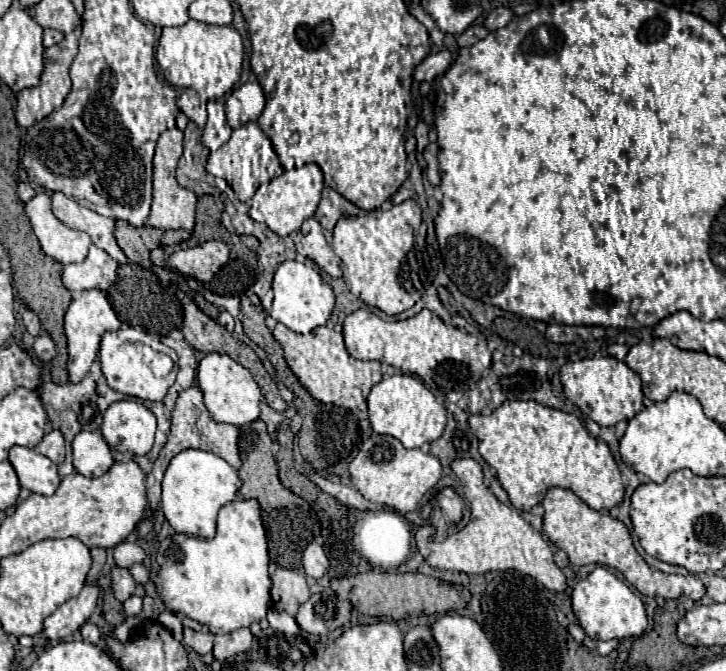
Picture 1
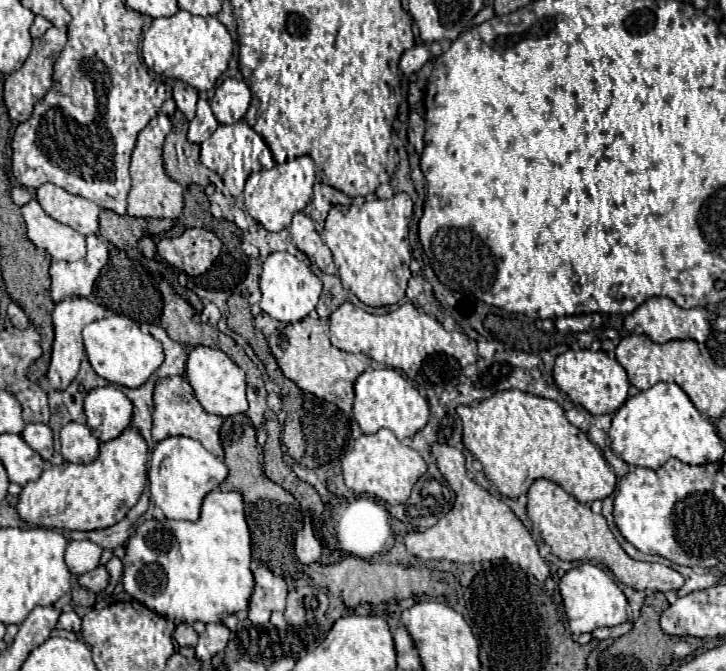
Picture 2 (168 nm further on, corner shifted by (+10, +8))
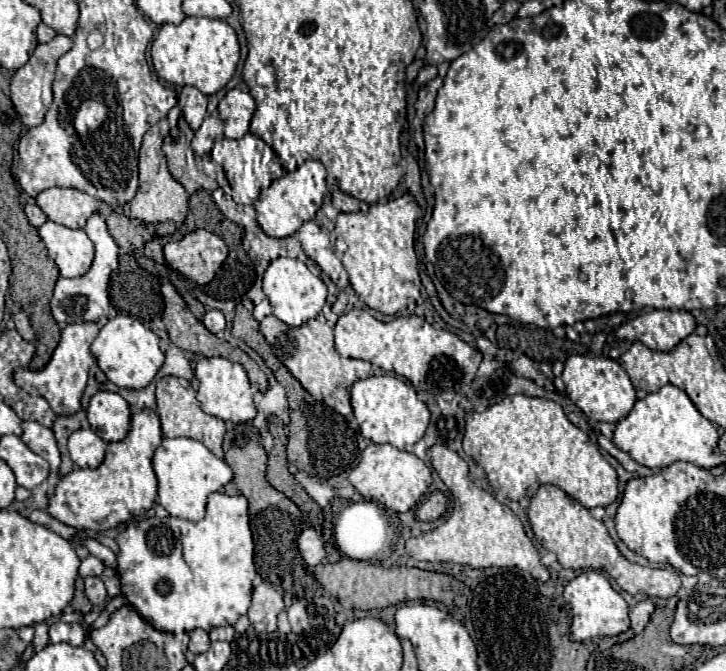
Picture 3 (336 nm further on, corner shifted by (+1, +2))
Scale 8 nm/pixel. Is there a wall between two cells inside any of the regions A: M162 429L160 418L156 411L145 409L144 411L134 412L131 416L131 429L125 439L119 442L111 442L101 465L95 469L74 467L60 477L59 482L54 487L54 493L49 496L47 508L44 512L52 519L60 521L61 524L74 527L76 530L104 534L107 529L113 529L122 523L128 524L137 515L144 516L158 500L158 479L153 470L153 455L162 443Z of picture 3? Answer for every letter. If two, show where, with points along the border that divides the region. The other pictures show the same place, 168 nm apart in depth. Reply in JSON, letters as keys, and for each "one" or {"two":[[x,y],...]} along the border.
{"A":"one"}

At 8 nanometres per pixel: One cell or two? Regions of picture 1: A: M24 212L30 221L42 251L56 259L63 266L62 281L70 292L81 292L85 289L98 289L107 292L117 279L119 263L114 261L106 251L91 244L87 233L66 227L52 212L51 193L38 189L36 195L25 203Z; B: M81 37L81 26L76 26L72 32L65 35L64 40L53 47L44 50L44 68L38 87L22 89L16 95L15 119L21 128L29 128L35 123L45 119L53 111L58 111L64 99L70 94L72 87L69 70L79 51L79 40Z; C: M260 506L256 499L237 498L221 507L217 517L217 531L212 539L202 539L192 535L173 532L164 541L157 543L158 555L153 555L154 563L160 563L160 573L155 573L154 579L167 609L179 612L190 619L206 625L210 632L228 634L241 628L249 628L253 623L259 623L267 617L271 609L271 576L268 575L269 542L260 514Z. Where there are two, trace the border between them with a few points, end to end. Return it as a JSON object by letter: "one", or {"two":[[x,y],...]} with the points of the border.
{"A":{"two":[[91,244],[82,260],[79,262],[69,262],[63,266]]},"B":"one","C":"one"}

